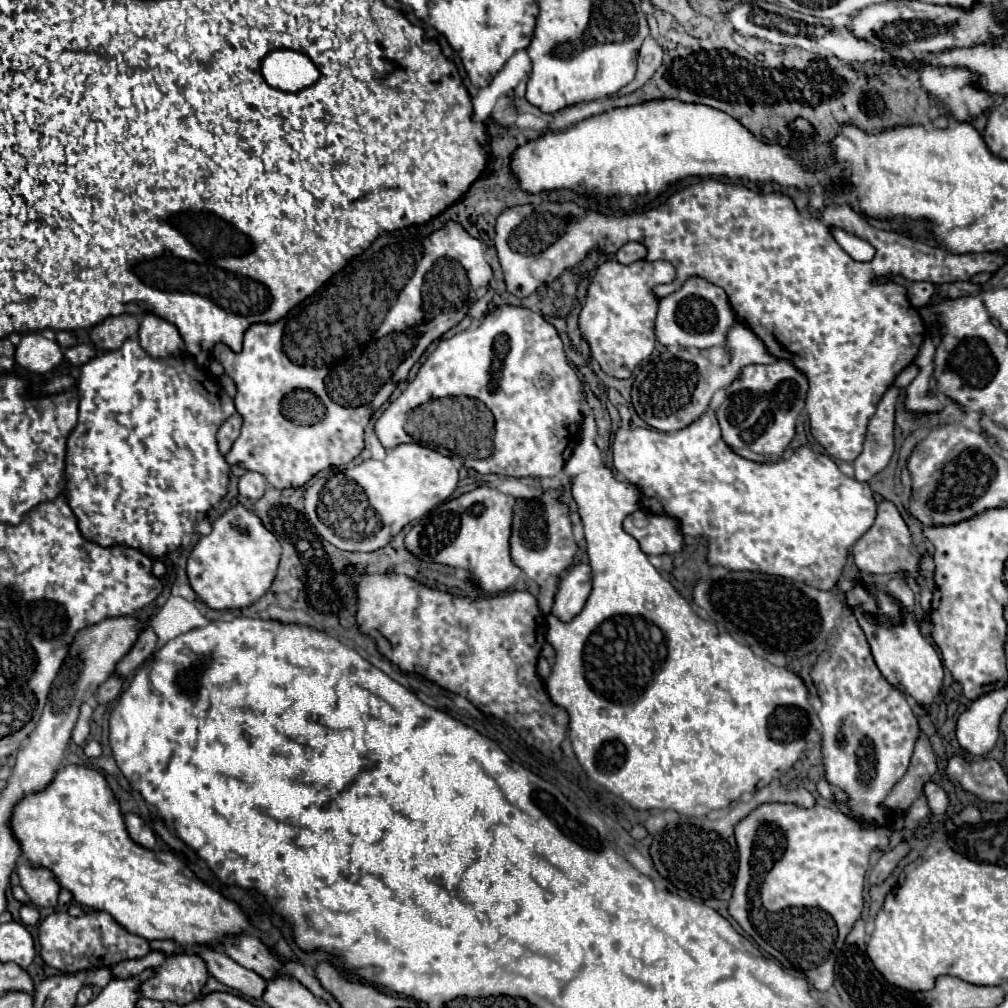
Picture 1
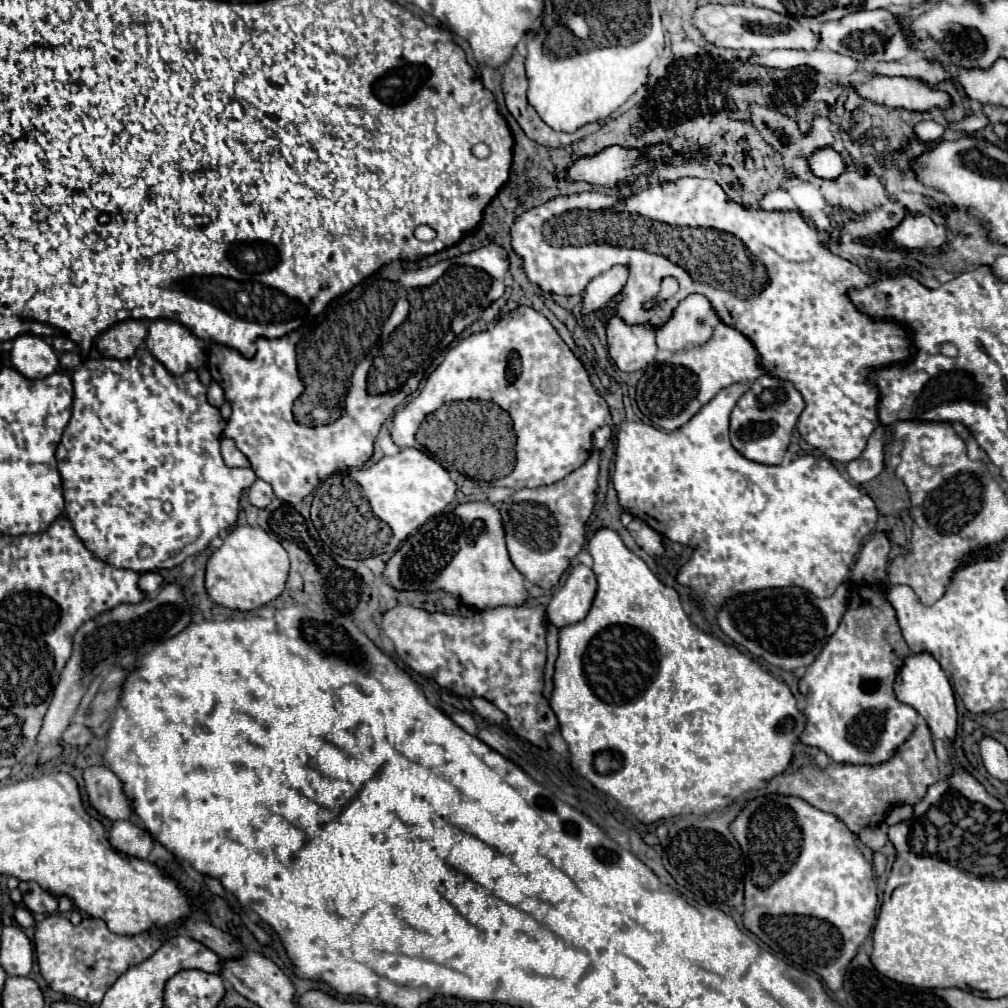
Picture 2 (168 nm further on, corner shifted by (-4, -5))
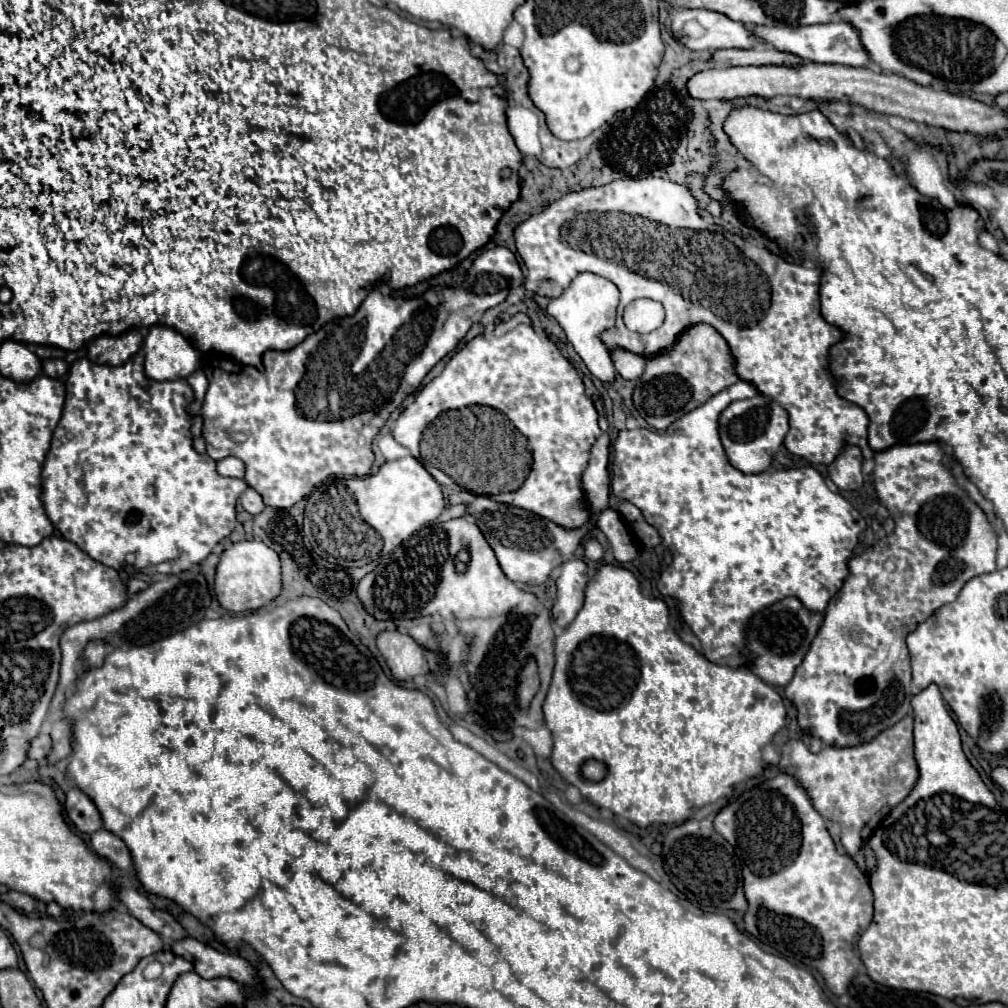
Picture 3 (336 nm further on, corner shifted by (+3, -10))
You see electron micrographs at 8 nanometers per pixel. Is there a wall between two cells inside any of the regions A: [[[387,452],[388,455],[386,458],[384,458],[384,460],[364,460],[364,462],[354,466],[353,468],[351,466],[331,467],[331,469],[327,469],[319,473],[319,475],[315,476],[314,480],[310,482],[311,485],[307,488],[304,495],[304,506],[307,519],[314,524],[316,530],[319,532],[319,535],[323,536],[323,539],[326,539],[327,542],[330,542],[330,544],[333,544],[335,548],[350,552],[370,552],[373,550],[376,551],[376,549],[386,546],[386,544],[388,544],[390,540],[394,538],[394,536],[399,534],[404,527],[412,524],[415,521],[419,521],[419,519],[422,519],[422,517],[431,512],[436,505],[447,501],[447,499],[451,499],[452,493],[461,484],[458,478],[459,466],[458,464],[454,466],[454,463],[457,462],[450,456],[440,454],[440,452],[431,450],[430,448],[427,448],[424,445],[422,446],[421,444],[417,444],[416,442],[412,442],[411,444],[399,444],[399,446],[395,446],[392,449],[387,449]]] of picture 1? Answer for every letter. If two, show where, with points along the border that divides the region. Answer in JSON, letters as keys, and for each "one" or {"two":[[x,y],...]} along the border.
{"A":"one"}

